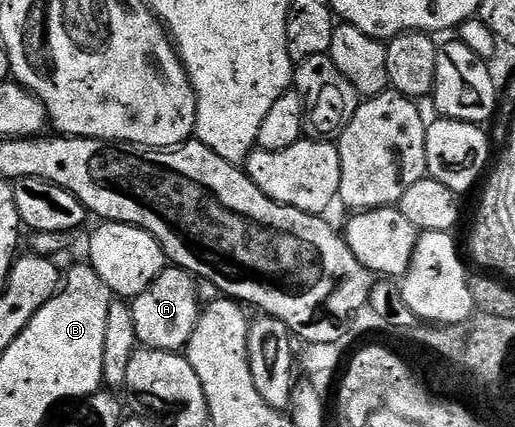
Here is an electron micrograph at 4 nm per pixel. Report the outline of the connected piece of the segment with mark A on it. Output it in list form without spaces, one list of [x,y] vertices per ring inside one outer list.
[[[169,265],[149,287],[131,300],[137,342],[142,348],[180,352],[188,344],[199,314],[197,291],[193,283],[194,276],[188,271]]]

